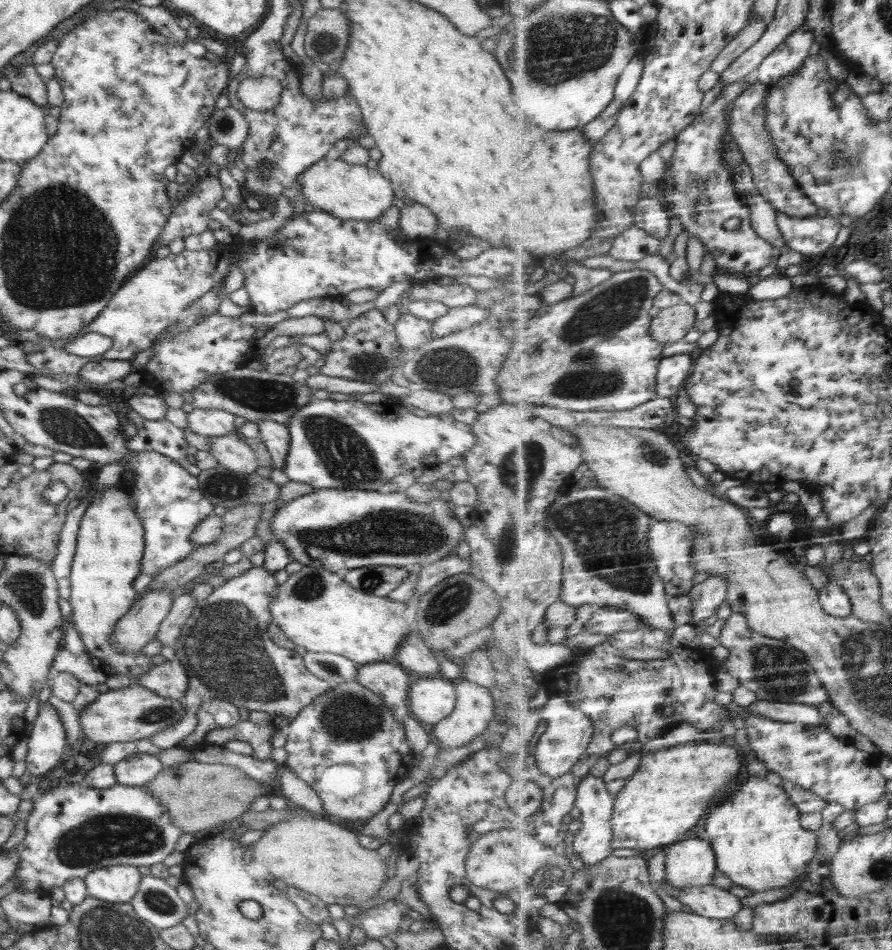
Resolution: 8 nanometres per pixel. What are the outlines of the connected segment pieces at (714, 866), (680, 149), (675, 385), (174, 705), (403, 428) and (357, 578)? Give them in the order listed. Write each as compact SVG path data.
M700 837L680 840L666 854L666 878L680 890L706 888L714 883L719 871L717 851Z
M742 80L724 87L723 93L721 92L721 95L695 118L692 125L679 134L673 159L667 166L664 180L659 184L665 191L665 198L668 200L668 202L664 202L663 206L669 215L681 220L690 237L696 236L701 239L707 252L713 254L713 258L717 262L717 270L740 277L756 273L773 262L777 262L778 258L782 256L780 247L774 246L756 232L753 225L752 208L737 187L735 181L737 176L733 164L725 159L725 138L727 130L729 130L727 108L741 96L749 85L748 82Z
M682 353L664 358L658 377L658 397L676 398L686 388L695 368L696 353Z
M134 685L100 693L94 702L79 712L78 720L86 738L106 745L109 742L132 742L149 738L159 730L177 723L184 715L183 702L162 698L153 690Z
M312 398L310 403L306 403L306 406L302 406L302 409L294 412L294 415L290 418L290 423L288 423L287 428L290 436L290 445L288 445L288 454L286 456L286 463L284 463L284 472L286 472L290 481L308 484L314 487L314 489L358 489L386 492L386 486L390 484L391 480L395 476L407 472L412 473L416 469L425 469L432 465L447 463L455 456L463 458L465 454L474 448L476 443L476 438L474 437L470 426L455 420L451 414L436 416L431 415L428 416L428 418L420 418L420 416L415 416L412 412L410 412L410 410L404 408L404 406L390 401L386 403L367 404L357 399L351 399L349 401L336 401L334 399L318 400Z
M380 565L347 569L341 572L341 575L352 588L364 592L364 594L386 597L404 582L404 578L409 576L409 572L401 566Z

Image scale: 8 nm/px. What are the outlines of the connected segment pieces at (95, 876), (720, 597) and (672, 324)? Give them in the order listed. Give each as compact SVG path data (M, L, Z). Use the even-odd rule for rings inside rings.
M107 866L90 872L84 883L90 897L108 903L130 903L138 891L141 876L137 866Z
M710 576L705 581L698 583L692 589L690 596L695 606L695 624L704 622L712 614L718 612L718 608L728 601L729 580L726 577Z
M683 302L660 311L654 319L653 335L660 342L670 344L684 340L694 326L696 326L696 308Z

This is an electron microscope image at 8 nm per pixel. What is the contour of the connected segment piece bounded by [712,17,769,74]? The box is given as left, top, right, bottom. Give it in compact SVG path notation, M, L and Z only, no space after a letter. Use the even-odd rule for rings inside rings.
M754 17L750 26L747 26L737 37L721 52L717 61L714 62L712 69L723 73L732 67L732 64L746 54L769 29L769 24L764 22L761 17Z

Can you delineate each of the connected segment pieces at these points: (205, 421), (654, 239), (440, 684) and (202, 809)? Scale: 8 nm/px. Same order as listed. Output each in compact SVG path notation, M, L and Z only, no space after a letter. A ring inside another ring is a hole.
M188 408L190 432L212 438L237 432L234 426L236 417L224 410L203 410Z
M638 226L629 228L614 240L609 254L616 260L638 261L659 254L664 239Z
M447 677L415 680L409 689L410 713L426 727L448 718L456 702L454 682Z
M188 760L177 766L163 768L145 788L159 798L166 807L171 821L186 834L210 829L218 824L239 818L250 812L251 804L258 796L272 793L264 783L250 778L236 766L204 764Z

